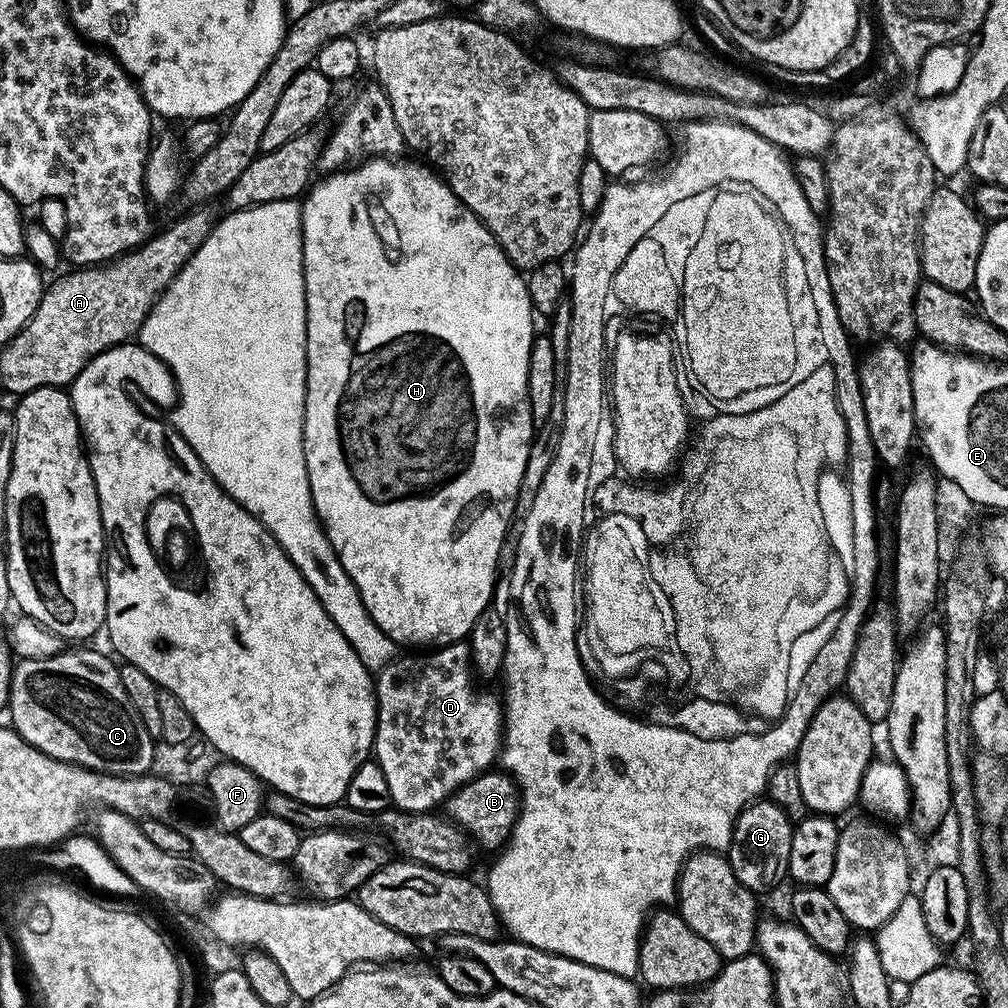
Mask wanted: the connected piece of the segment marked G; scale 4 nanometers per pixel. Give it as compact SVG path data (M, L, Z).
M757 798L741 810L726 855L734 870L734 878L753 894L765 894L786 880L793 827L794 821L784 813L782 806L767 798Z

